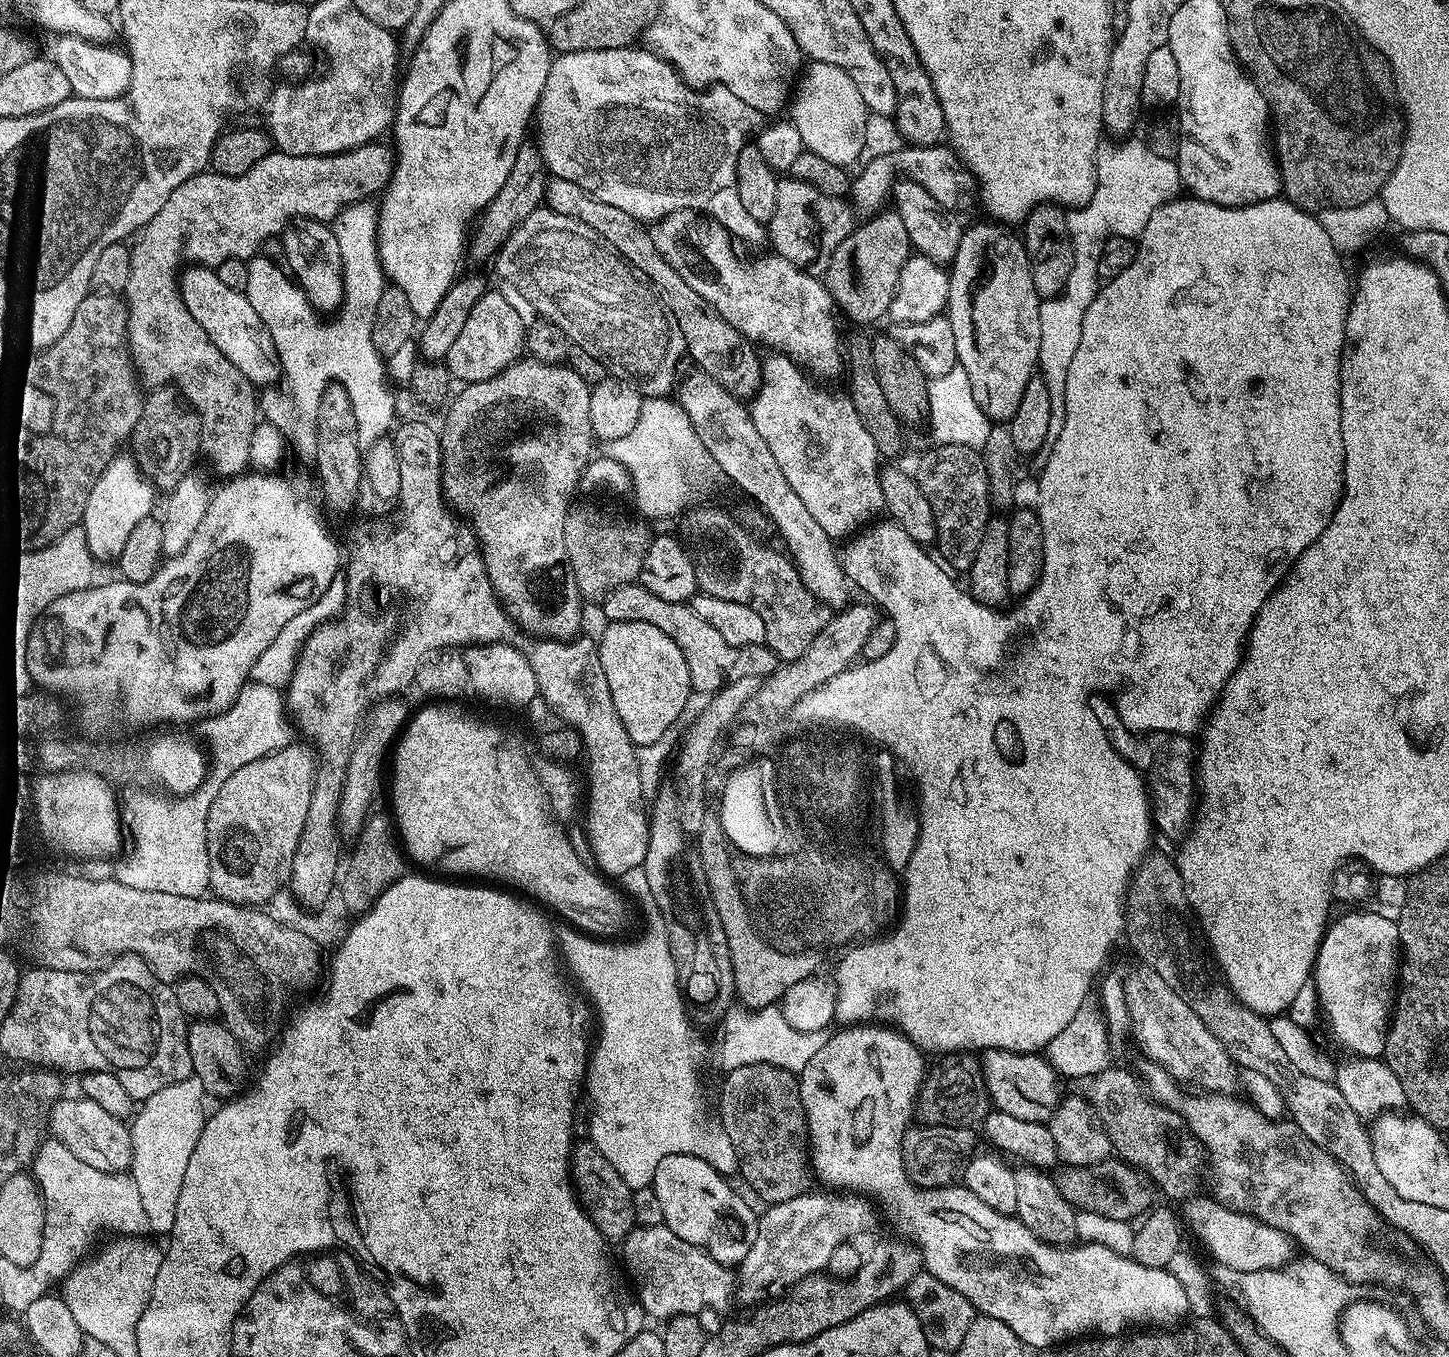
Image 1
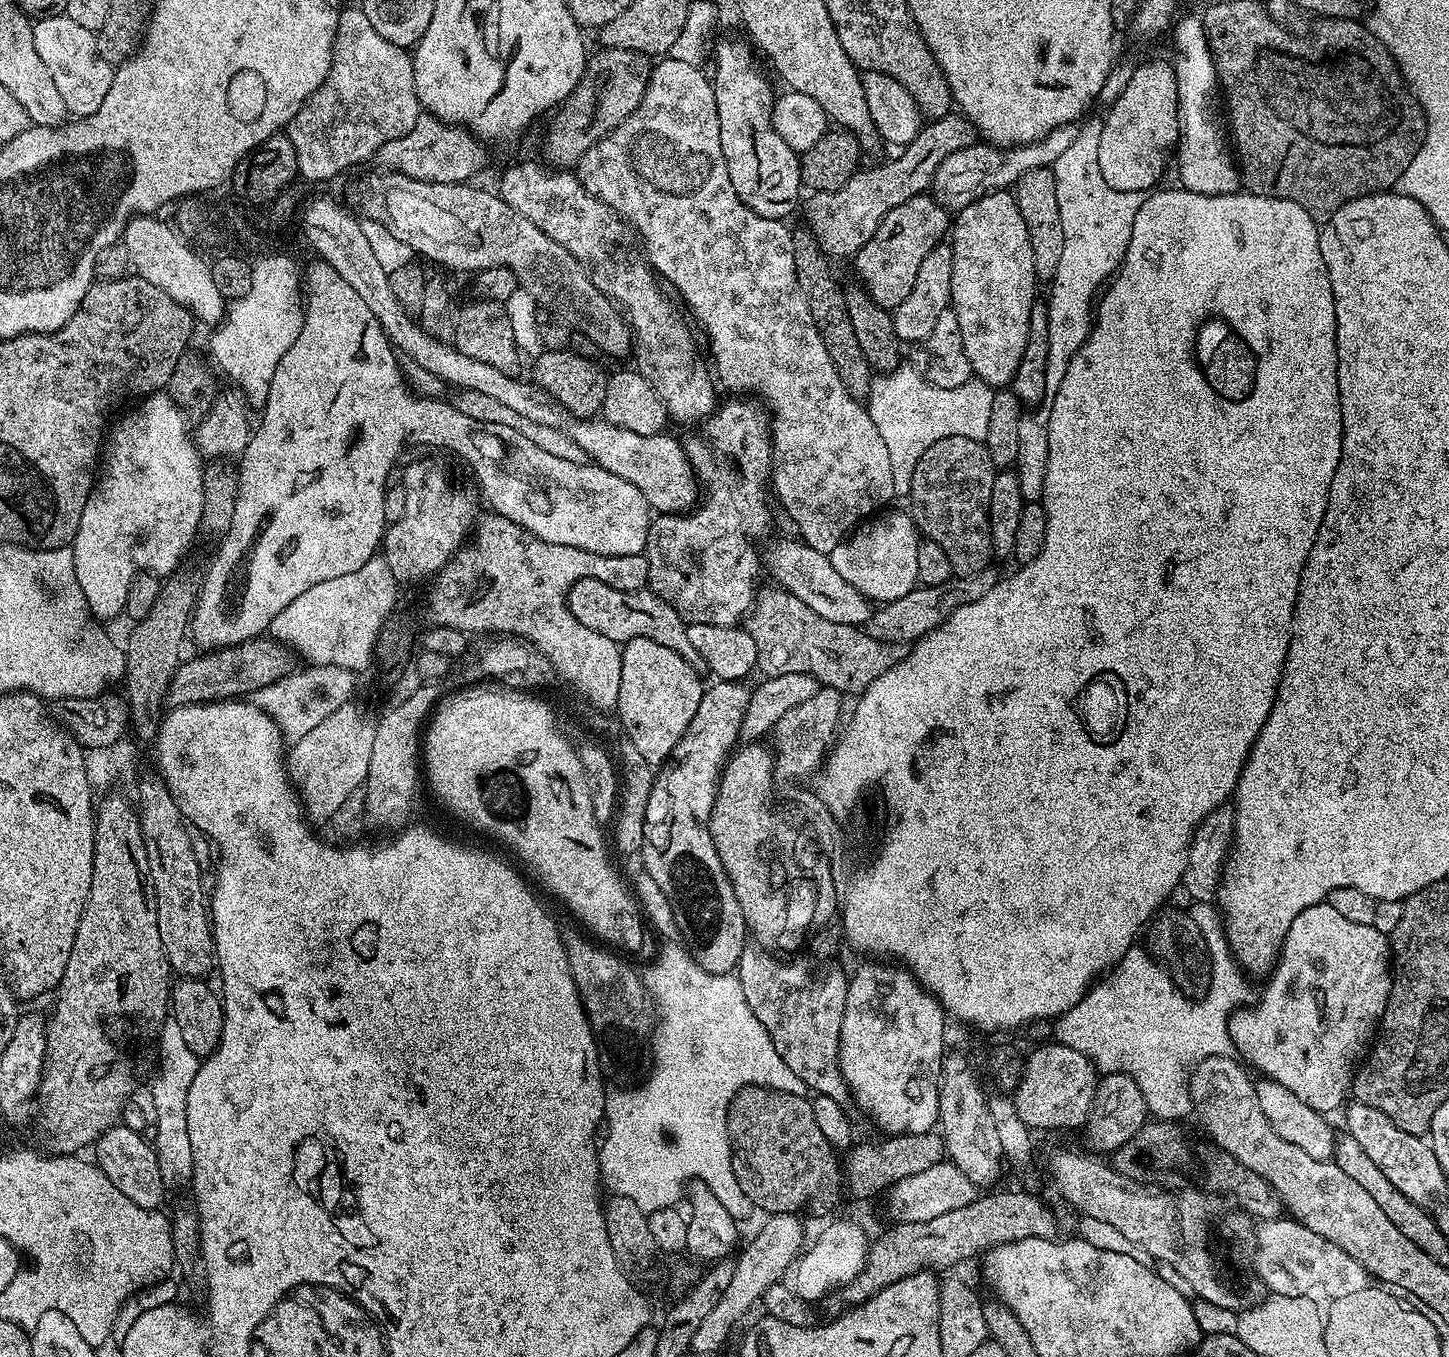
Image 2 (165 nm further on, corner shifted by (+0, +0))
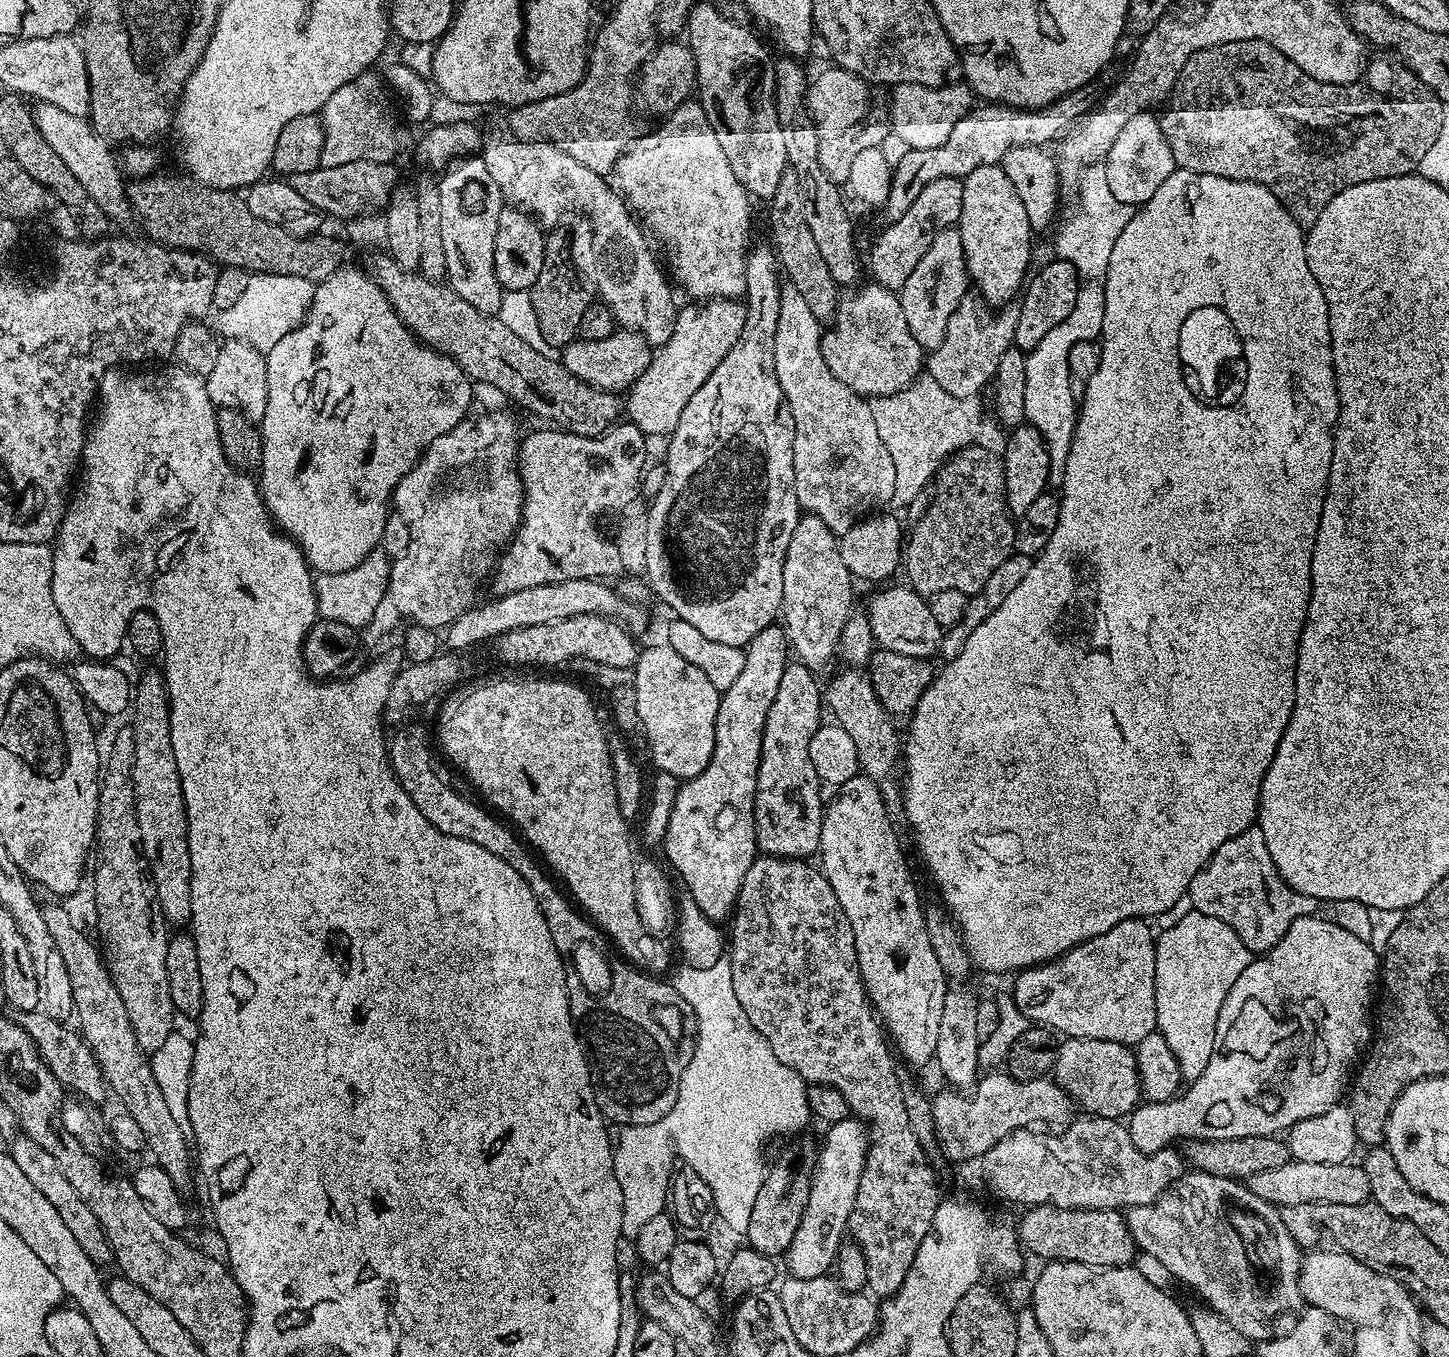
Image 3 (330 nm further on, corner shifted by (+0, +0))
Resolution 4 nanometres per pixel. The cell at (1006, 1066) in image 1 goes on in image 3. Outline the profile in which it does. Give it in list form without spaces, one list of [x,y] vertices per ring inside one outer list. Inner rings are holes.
[[[1064,1038],[1059,1041],[1056,1049],[1056,1061],[1052,1064],[1051,1075],[1056,1085],[1061,1088],[1077,1105],[1084,1107],[1083,1111],[1090,1116],[1110,1118],[1123,1121],[1125,1117],[1136,1111],[1141,1101],[1140,1075],[1136,1065],[1135,1051],[1127,1044],[1118,1042],[1102,1042],[1090,1038]]]

